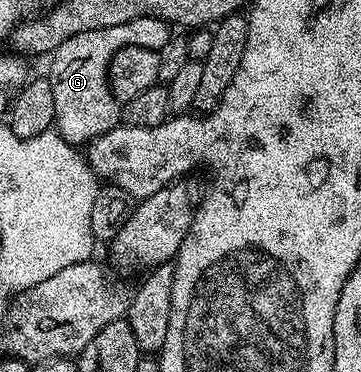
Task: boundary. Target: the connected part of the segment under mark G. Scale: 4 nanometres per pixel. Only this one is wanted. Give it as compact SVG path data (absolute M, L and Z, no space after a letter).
M141 16L137 20L129 20L129 24L113 24L113 28L97 28L93 32L81 32L65 40L65 44L56 48L50 59L49 77L53 84L55 105L54 129L59 131L65 141L79 148L120 125L121 110L118 105L113 104L111 85L107 83L113 56L126 46L160 51L171 37L173 30L168 23L153 16Z

